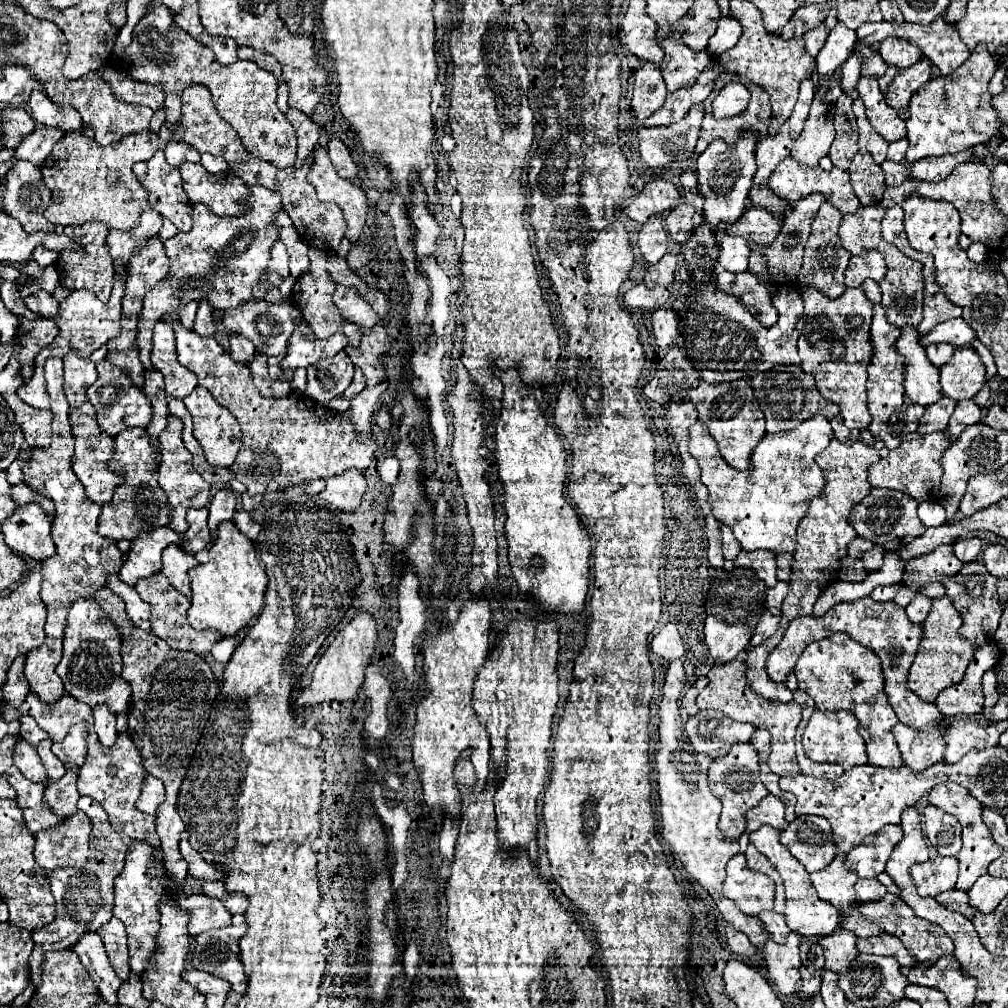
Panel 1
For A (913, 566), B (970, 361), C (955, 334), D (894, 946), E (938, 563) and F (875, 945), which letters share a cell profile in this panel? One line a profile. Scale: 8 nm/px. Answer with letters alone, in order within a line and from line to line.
A E
B
C
D F

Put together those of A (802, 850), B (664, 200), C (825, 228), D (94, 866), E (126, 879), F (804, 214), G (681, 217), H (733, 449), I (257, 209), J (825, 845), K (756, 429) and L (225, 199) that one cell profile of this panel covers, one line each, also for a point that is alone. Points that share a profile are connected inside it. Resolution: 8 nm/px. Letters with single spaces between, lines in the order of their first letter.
A J
B
C
D
E
F
G
H K
I
L

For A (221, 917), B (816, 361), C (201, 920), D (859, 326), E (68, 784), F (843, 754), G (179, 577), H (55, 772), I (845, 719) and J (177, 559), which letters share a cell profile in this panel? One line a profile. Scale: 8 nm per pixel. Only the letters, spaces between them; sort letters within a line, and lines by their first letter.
A C
B D
E
F I
G J
H

